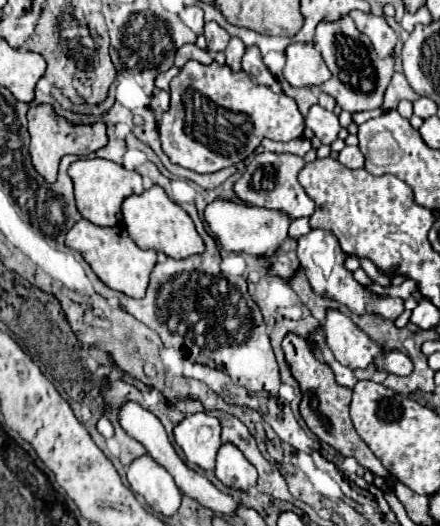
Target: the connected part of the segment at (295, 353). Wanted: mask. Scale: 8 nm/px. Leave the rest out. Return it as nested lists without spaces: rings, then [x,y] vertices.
[[[289,331],[283,341],[281,341],[281,349],[285,353],[285,359],[289,363],[291,375],[293,379],[299,383],[299,389],[303,393],[301,403],[299,403],[299,411],[303,421],[307,423],[307,427],[327,445],[331,445],[333,449],[337,449],[341,455],[351,455],[355,457],[365,469],[369,469],[375,475],[383,475],[383,477],[391,477],[387,473],[387,469],[381,465],[381,461],[371,453],[371,449],[361,441],[361,437],[357,435],[351,417],[349,417],[349,403],[351,403],[351,389],[341,387],[335,381],[333,369],[327,363],[321,363],[311,347],[311,341]]]

